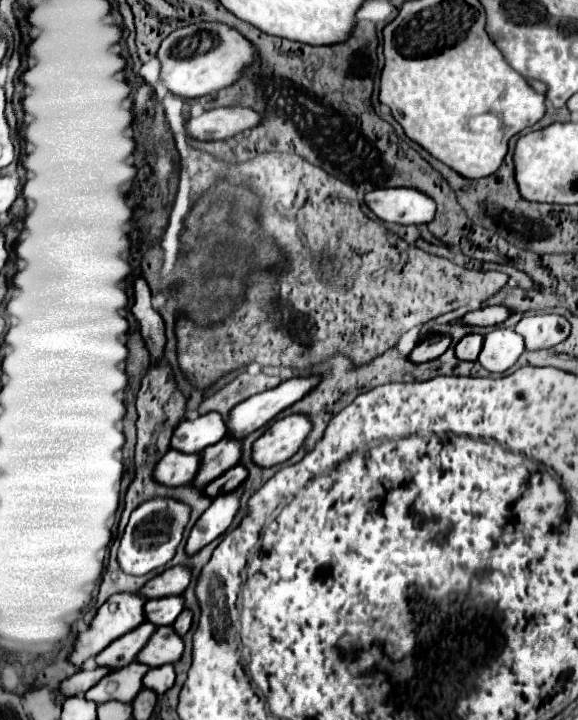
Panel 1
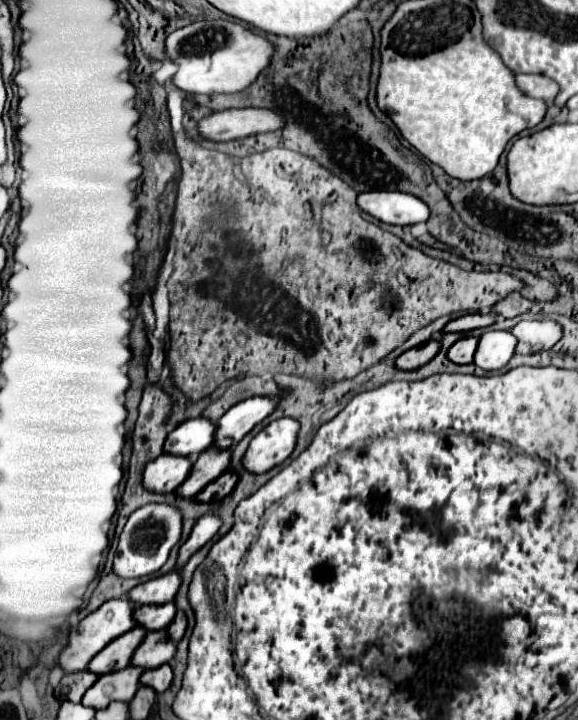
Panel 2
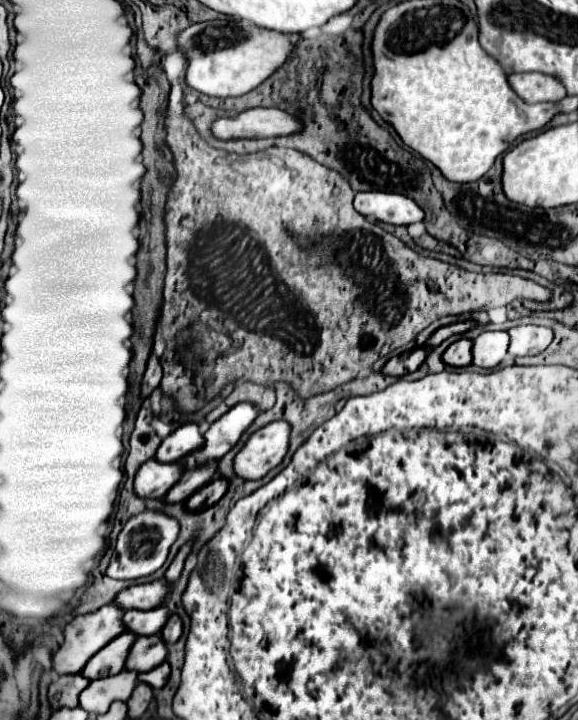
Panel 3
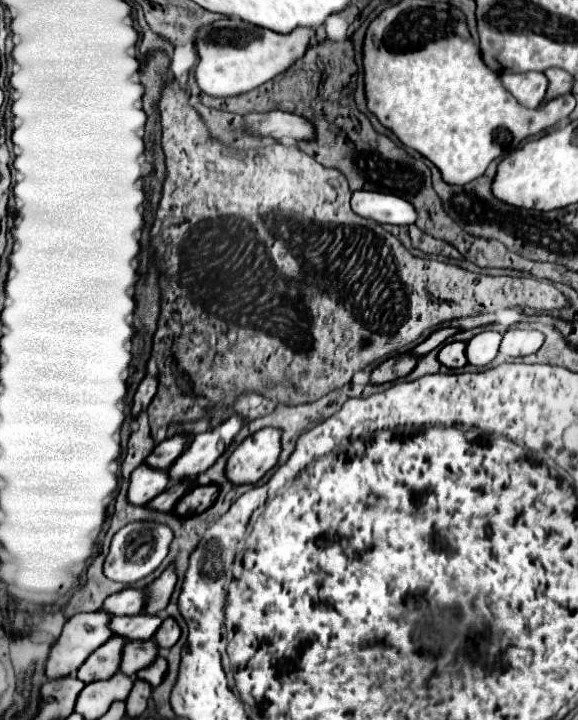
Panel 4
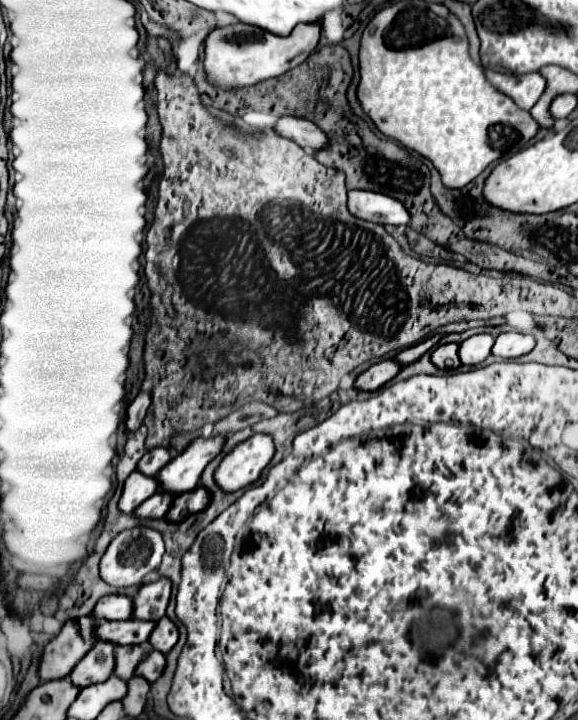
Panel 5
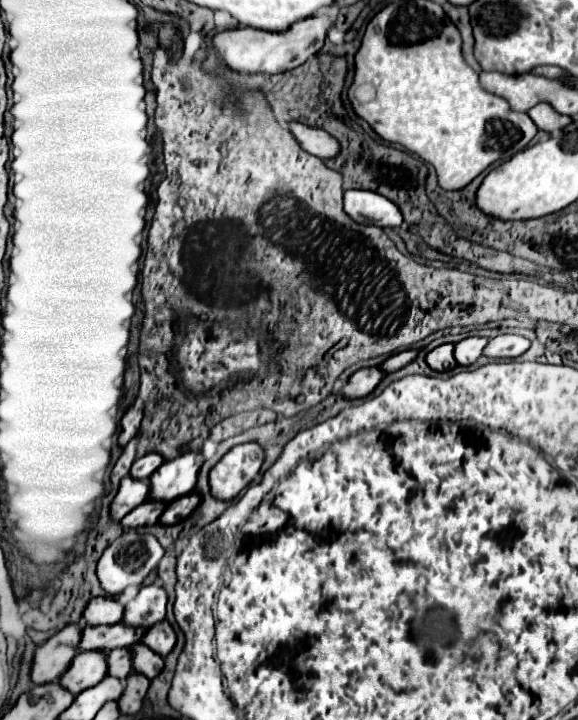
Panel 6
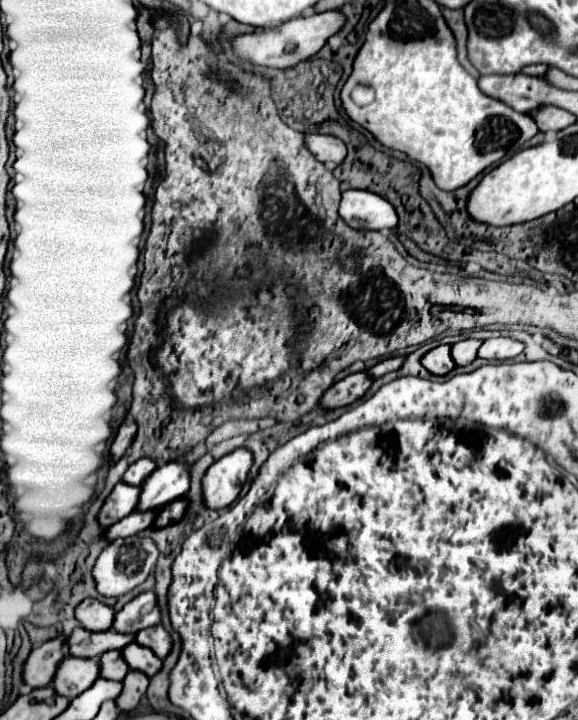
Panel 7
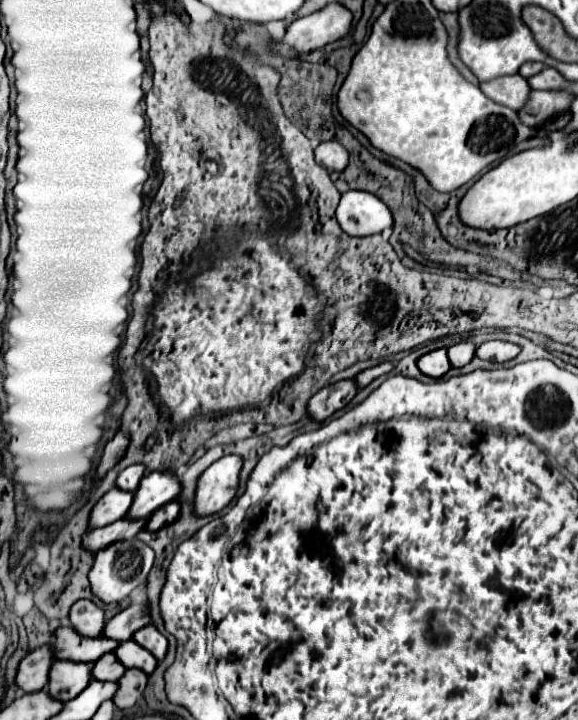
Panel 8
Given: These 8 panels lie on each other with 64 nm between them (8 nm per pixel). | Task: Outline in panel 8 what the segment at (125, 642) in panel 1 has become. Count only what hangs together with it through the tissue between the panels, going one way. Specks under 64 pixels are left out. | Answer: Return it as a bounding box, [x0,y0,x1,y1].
[48,660,92,700]

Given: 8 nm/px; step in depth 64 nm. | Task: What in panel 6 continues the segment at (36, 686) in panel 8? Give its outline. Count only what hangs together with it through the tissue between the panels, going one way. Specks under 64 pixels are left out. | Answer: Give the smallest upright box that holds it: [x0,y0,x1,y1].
[32,624,82,682]

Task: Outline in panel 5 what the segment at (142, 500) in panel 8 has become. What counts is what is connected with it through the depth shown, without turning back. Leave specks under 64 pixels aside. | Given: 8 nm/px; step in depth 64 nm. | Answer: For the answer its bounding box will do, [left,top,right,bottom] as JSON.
[158,434,226,494]

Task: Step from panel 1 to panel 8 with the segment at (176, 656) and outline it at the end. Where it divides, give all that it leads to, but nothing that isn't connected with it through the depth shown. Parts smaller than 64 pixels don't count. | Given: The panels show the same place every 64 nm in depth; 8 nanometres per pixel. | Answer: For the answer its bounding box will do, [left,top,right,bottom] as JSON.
[92,652,126,682]

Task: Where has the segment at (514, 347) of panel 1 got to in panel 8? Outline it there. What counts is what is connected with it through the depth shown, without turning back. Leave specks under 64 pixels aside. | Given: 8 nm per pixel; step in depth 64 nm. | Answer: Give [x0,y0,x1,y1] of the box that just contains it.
[448,340,476,368]

